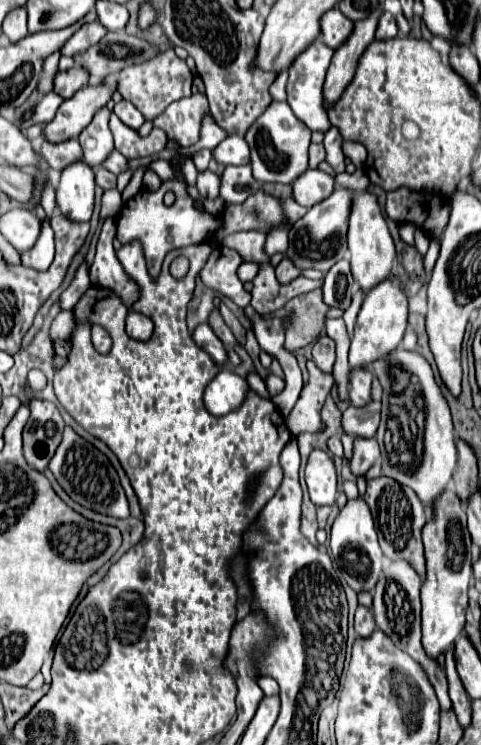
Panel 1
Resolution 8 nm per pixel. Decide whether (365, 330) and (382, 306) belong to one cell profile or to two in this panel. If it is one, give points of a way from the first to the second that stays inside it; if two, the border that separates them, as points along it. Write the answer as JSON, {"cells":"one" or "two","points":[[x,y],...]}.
{"cells":"one","points":[[376,321]]}

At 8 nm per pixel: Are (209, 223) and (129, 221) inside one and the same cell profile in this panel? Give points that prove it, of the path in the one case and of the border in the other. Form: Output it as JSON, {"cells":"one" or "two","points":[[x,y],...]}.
{"cells":"one","points":[[135,218]]}

